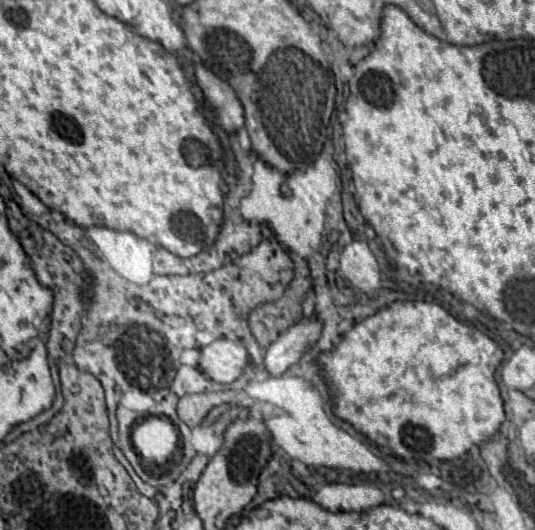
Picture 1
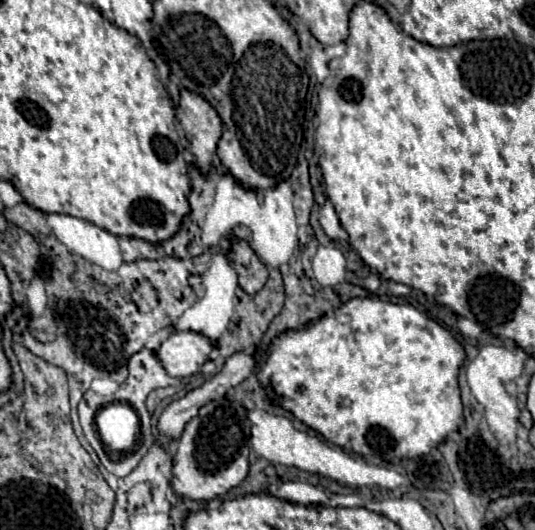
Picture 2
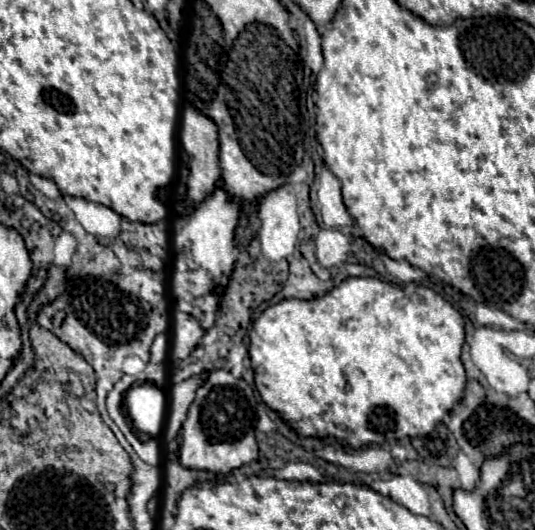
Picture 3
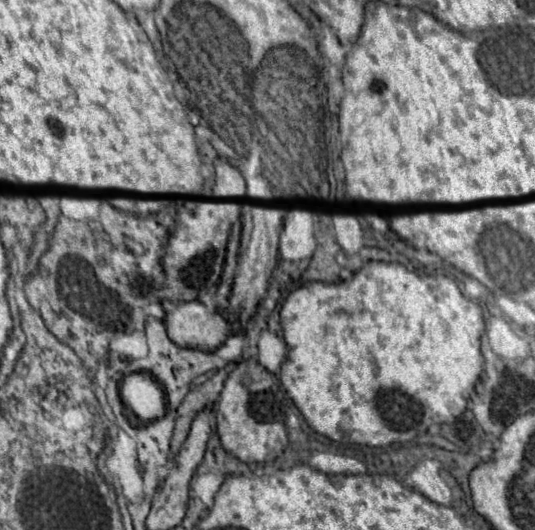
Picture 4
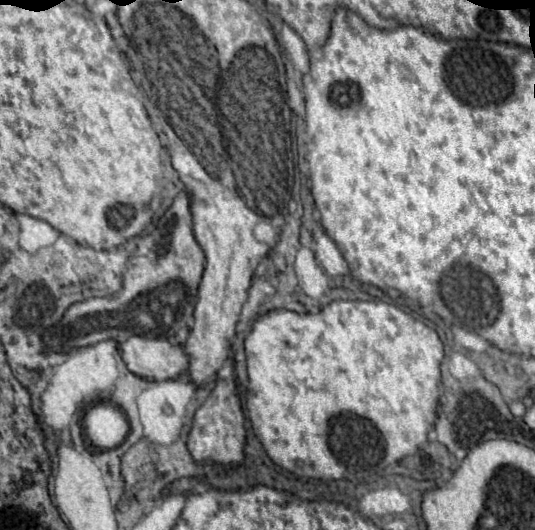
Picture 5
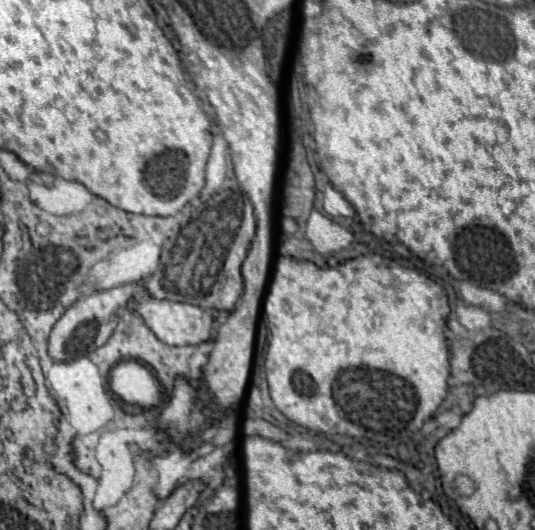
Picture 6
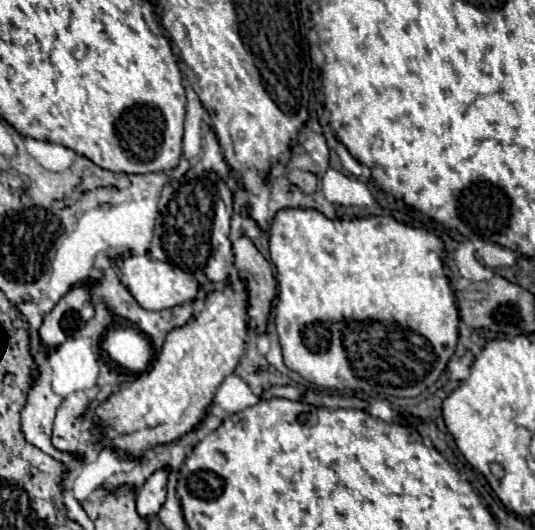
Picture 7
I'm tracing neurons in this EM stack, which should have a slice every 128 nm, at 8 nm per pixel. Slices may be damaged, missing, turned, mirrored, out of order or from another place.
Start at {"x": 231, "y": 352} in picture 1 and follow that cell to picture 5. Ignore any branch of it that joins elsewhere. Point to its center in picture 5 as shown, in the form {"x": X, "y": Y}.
{"x": 148, "y": 358}

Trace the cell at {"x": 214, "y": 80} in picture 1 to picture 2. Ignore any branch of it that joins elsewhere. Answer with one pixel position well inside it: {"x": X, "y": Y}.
{"x": 201, "y": 124}

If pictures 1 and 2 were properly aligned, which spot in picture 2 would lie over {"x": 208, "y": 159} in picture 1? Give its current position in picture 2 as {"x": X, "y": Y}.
{"x": 182, "y": 158}

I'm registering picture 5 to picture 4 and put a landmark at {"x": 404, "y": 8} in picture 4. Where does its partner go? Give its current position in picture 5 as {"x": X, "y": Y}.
{"x": 374, "y": 26}

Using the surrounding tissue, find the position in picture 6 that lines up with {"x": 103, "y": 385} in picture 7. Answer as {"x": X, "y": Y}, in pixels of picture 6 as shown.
{"x": 107, "y": 416}

